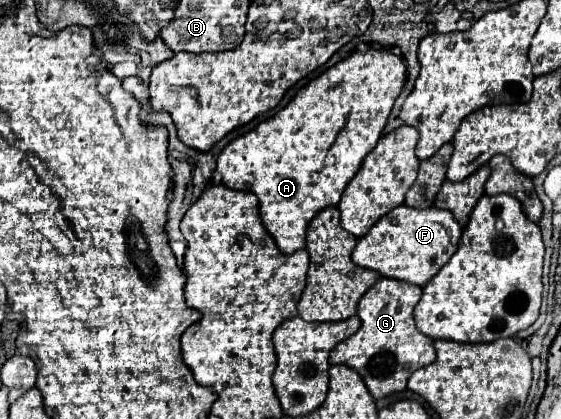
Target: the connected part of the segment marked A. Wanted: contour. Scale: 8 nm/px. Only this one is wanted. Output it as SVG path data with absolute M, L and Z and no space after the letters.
M353 53L301 87L277 115L221 151L217 171L223 183L257 195L263 227L283 253L303 249L309 221L321 209L339 203L363 157L379 141L403 85L405 63L395 53Z

